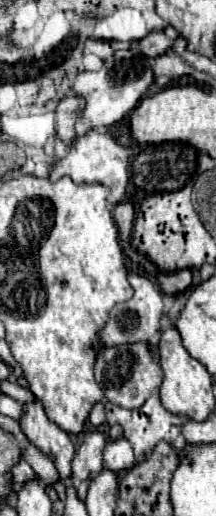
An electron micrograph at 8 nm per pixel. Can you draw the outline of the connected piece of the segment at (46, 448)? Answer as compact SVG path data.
M40 401L24 405L24 417L20 419L22 433L32 445L36 445L44 455L48 455L60 475L60 481L70 479L70 463L74 459L74 445L56 423L46 417L46 411Z

